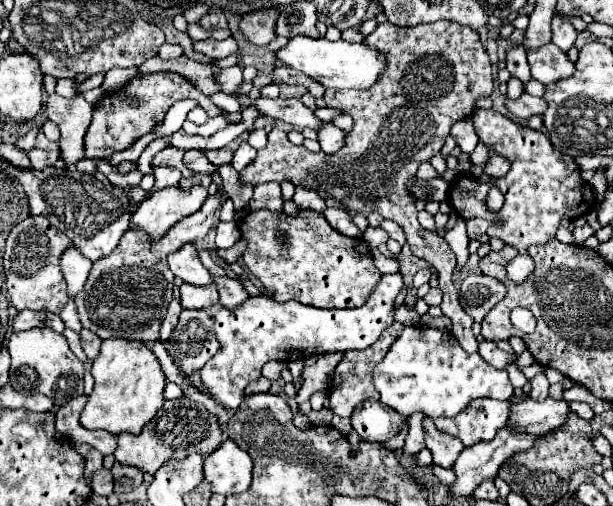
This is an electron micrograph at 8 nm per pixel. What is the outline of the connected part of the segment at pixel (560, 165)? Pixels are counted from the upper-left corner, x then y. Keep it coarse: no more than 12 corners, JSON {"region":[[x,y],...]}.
{"region":[[478,110],[476,134],[510,162],[488,184],[450,184],[456,212],[526,250],[584,216],[594,192],[572,156],[540,130]]}

